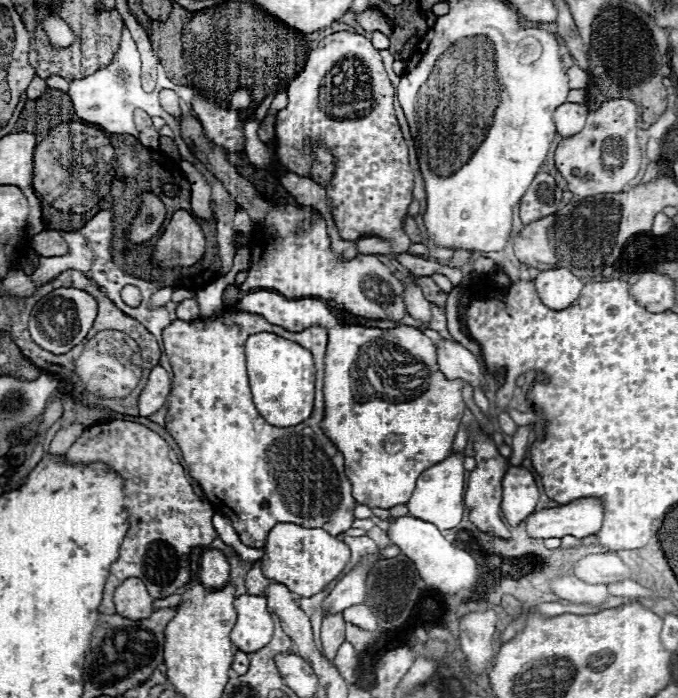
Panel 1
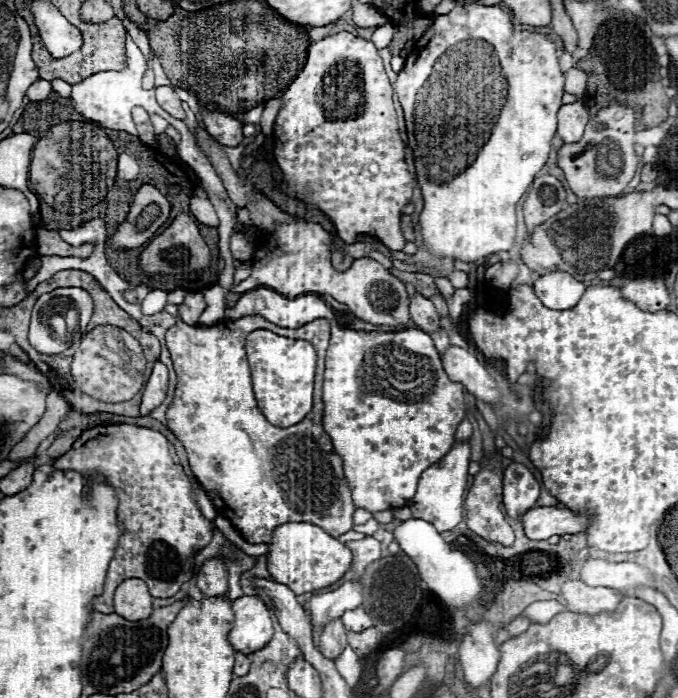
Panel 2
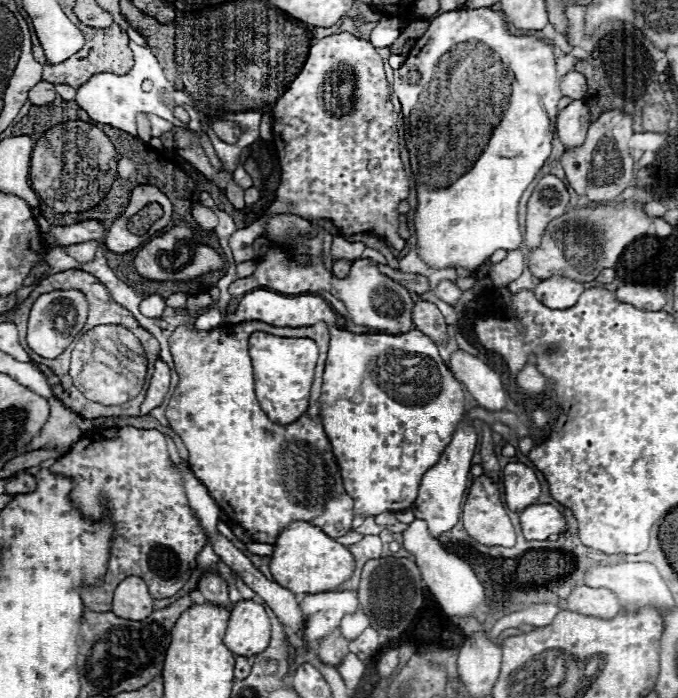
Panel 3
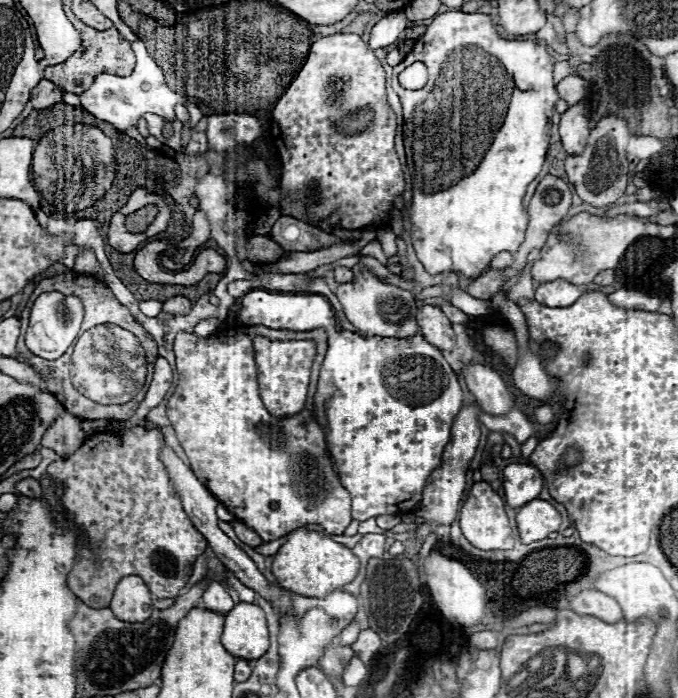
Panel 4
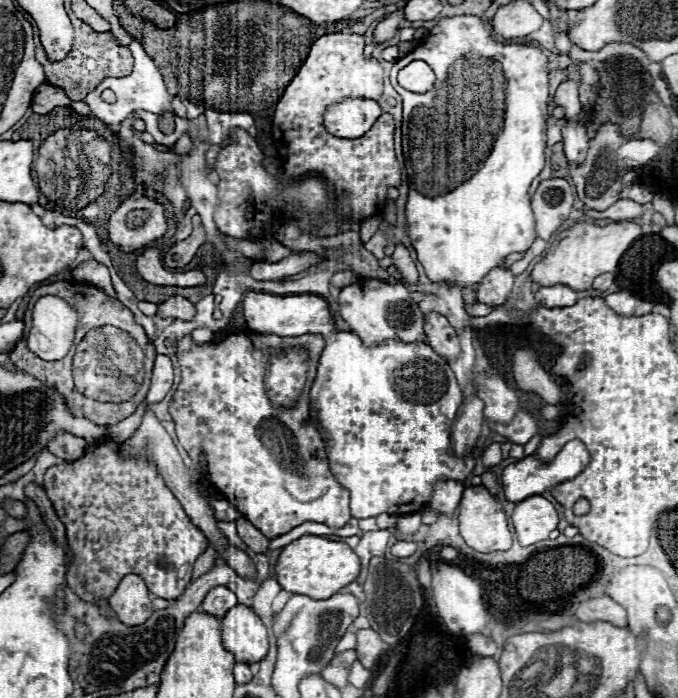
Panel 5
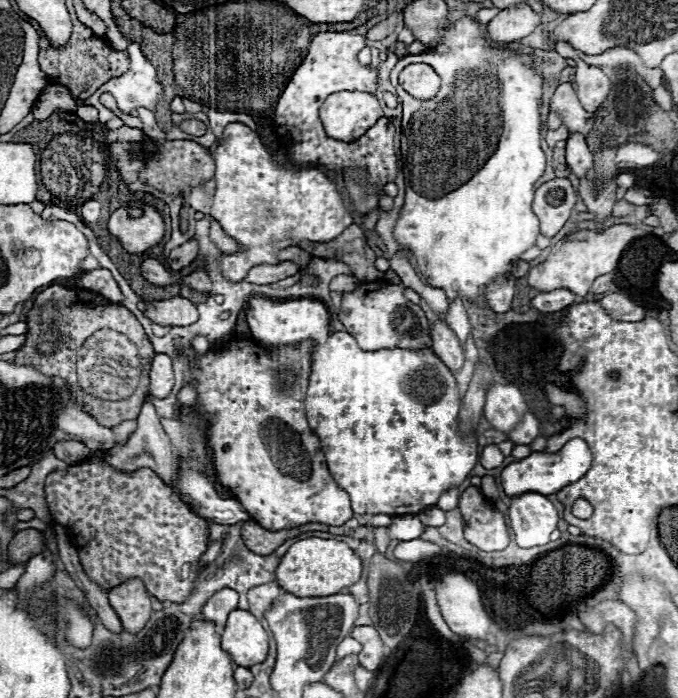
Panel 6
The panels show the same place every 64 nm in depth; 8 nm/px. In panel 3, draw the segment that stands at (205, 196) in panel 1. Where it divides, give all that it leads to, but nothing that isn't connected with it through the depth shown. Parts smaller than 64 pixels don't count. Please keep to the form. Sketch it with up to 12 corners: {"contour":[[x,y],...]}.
{"contour":[[200,202],[192,206],[192,218],[202,232],[218,224],[214,212]]}

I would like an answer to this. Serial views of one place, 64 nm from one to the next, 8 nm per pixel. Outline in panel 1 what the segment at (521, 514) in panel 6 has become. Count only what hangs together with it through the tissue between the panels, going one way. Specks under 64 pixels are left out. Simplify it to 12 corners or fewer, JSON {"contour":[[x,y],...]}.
{"contour":[[596,498],[526,516],[532,538],[586,538],[602,526]]}

